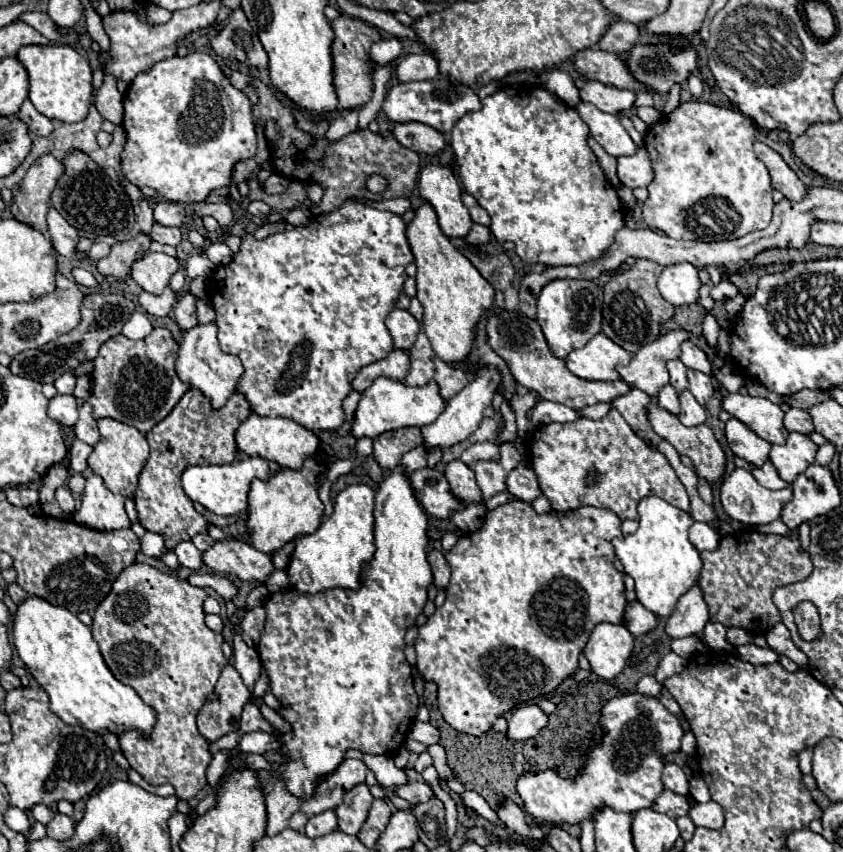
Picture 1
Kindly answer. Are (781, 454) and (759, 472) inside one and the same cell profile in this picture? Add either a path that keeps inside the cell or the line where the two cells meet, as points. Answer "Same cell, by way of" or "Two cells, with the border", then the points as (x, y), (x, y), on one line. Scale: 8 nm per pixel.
Two cells, with the border (769, 460), (774, 464), (774, 467), (776, 467), (776, 469), (778, 470), (780, 477), (784, 479), (784, 481), (787, 481), (790, 485)

